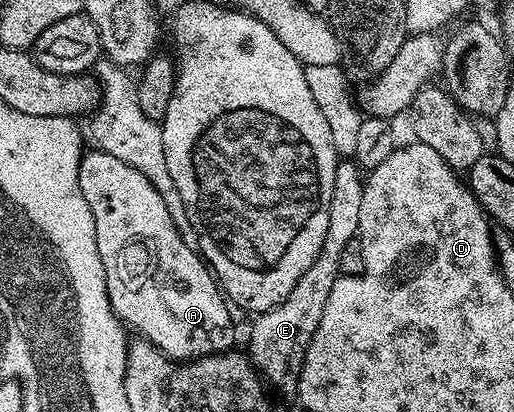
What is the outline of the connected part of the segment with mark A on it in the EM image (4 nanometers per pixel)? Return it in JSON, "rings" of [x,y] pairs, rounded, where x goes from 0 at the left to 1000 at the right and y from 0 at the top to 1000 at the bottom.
{"rings":[[[195,367],[179,369],[167,369],[158,383],[154,454],[158,478],[169,483],[175,529],[185,541],[191,624],[200,629],[200,658],[208,667],[204,718],[230,779],[253,801],[267,799],[259,803],[340,876],[366,881],[379,867],[407,867],[412,857],[451,850],[457,786],[446,772],[447,733],[389,612],[340,551],[317,473],[309,473],[286,425],[239,396],[239,386],[224,386],[224,376]]]}

